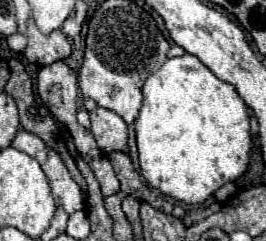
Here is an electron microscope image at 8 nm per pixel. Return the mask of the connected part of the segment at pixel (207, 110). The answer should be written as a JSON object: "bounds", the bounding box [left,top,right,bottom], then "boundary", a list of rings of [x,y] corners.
{"bounds":[134,54,250,204],"boundary":[[[184,54],[180,58],[168,58],[158,72],[154,72],[144,82],[144,102],[140,116],[134,122],[140,170],[150,186],[158,188],[162,194],[186,202],[200,204],[212,196],[226,182],[240,178],[250,160],[250,124],[248,124],[248,106],[238,96],[232,84],[222,82],[206,68],[196,56]]]}

